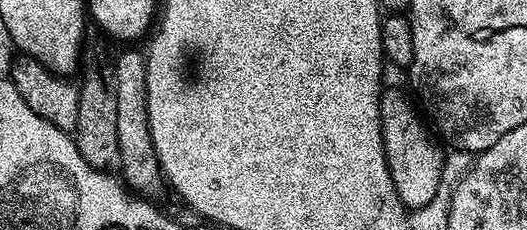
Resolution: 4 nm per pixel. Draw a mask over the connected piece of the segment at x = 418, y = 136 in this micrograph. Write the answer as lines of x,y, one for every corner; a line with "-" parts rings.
386,89
382,93
381,131
385,141
387,164
397,195
406,208
416,208
427,204
435,196
435,192
439,192
441,173
445,167
445,154
429,139
422,115
417,115
413,111
412,104
401,93
400,89

